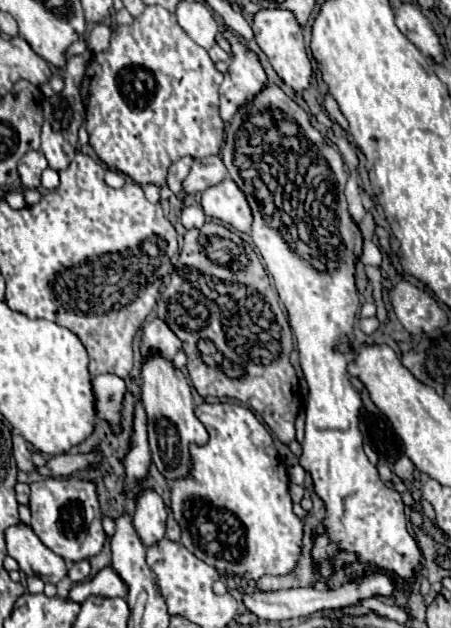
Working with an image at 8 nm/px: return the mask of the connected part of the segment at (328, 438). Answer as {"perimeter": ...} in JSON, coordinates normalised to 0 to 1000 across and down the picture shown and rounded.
{"perimeter":[[[610,134],[588,137],[588,143],[561,162],[543,166],[521,182],[499,210],[503,217],[490,252],[508,280],[543,306],[548,322],[561,334],[565,350],[557,379],[579,401],[596,436],[605,439],[623,481],[641,497],[641,516],[663,551],[667,586],[685,611],[685,637],[676,653],[681,675],[663,739],[690,755],[698,787],[721,803],[716,847],[694,850],[694,904],[712,920],[734,920],[743,911],[743,885],[752,879],[787,879],[796,895],[814,895],[823,904],[876,914],[894,927],[916,927],[920,904],[933,895],[933,876],[916,854],[902,847],[889,787],[840,761],[836,745],[814,732],[805,720],[805,694],[796,688],[800,631],[778,615],[769,596],[769,580],[783,573],[783,561],[743,561],[743,551],[752,545],[783,545],[783,510],[800,487],[783,436],[787,420],[800,408],[805,379],[792,357],[769,338],[765,293],[774,277],[765,271],[761,248],[752,239],[729,232],[716,217],[690,201],[685,182]]]}

